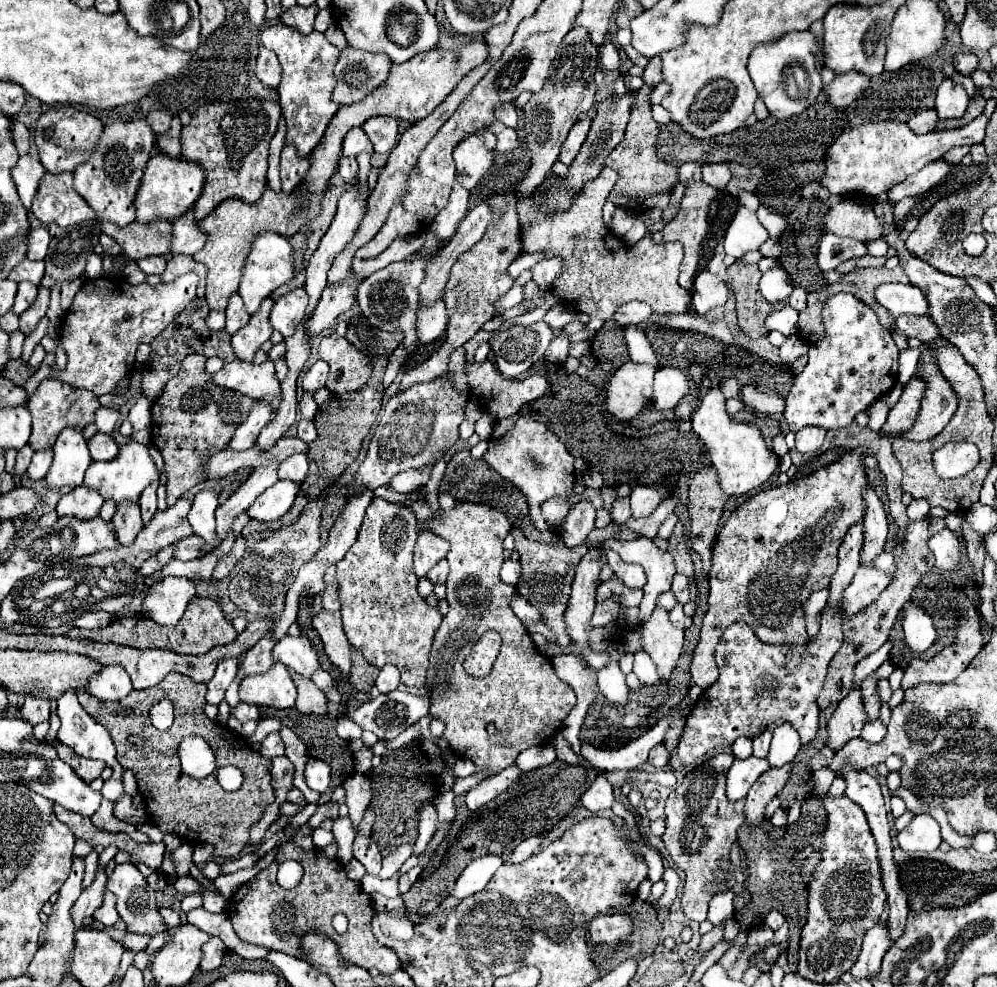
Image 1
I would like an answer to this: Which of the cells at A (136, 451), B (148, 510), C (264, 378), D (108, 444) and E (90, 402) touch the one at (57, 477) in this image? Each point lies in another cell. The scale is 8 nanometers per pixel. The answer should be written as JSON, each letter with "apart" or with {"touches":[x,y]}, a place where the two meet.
{"A":{"touches":[85,472]},"B":"apart","C":"apart","D":{"touches":[88,451]},"E":{"touches":[62,431]}}

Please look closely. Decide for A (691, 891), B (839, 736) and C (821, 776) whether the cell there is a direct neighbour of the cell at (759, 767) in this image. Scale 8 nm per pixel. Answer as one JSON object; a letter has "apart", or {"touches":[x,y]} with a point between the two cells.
{"A":{"touches":[725,785]},"B":"apart","C":"apart"}

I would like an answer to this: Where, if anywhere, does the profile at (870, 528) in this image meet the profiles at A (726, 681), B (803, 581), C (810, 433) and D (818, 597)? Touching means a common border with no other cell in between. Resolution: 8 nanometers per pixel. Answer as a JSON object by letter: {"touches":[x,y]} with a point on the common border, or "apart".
{"A":{"touches":[862,543]},"B":{"touches":[863,501]},"C":"apart","D":"apart"}

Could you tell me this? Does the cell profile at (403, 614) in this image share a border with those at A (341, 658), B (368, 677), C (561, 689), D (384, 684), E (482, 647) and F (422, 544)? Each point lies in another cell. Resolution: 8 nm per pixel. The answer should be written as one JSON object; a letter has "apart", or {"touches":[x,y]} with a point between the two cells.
{"A":{"touches":[343,629]},"B":{"touches":[365,658]},"C":{"touches":[430,649]},"D":{"touches":[396,668]},"E":"apart","F":{"touches":[413,555]}}

